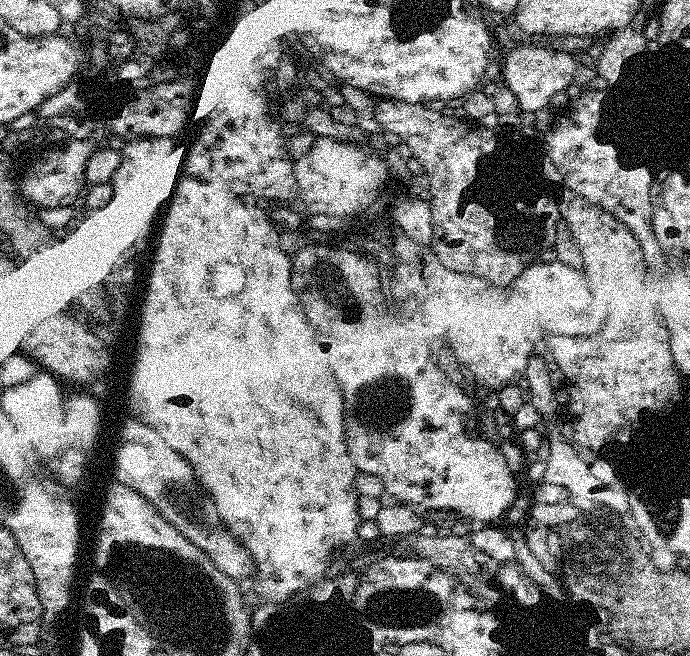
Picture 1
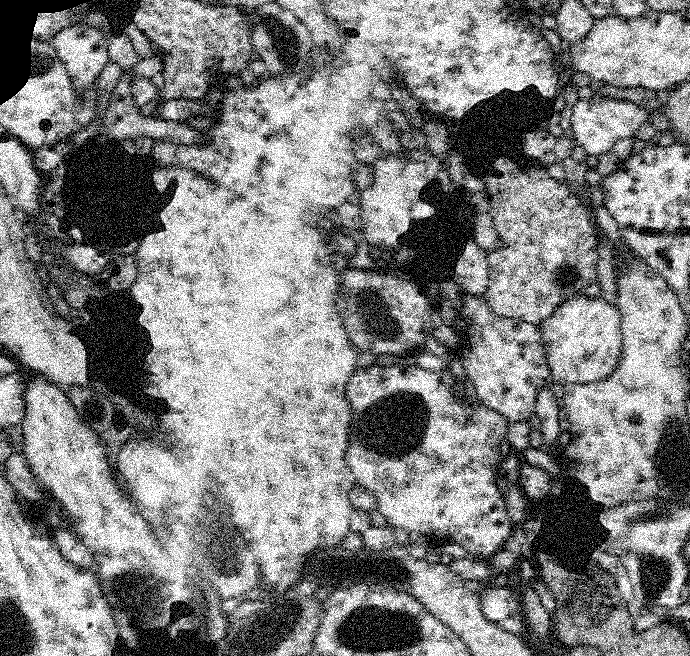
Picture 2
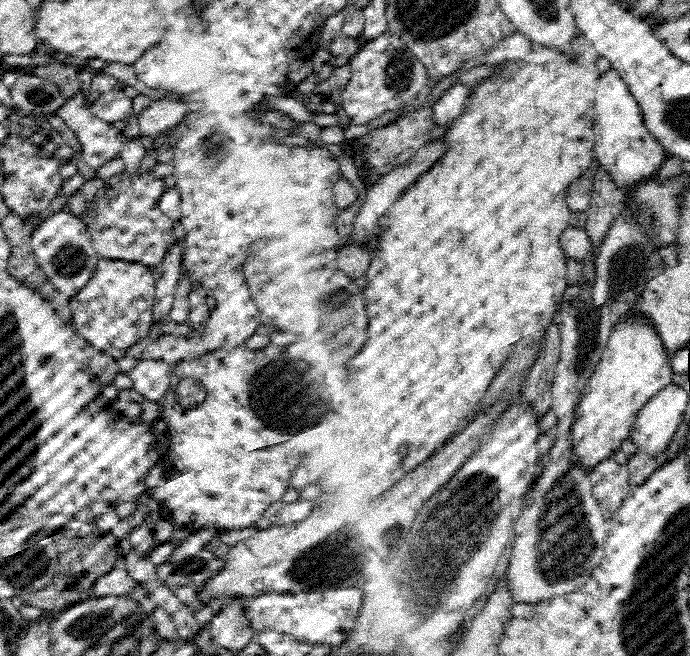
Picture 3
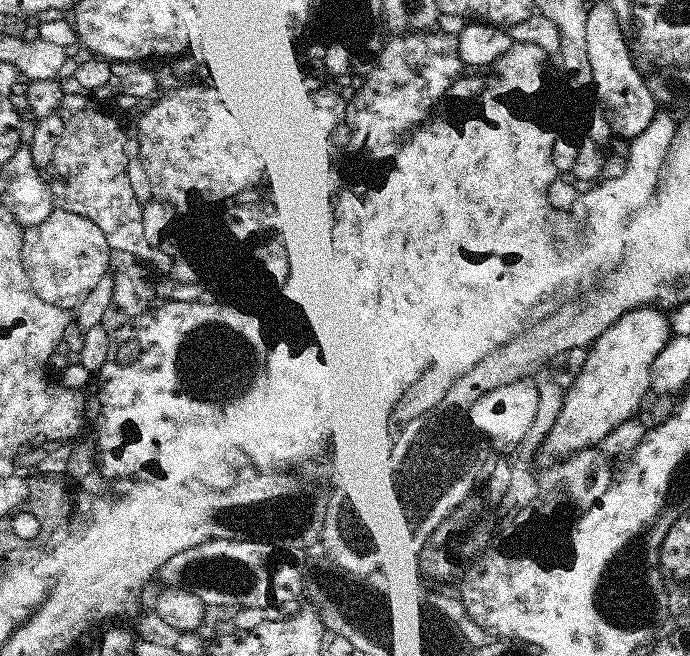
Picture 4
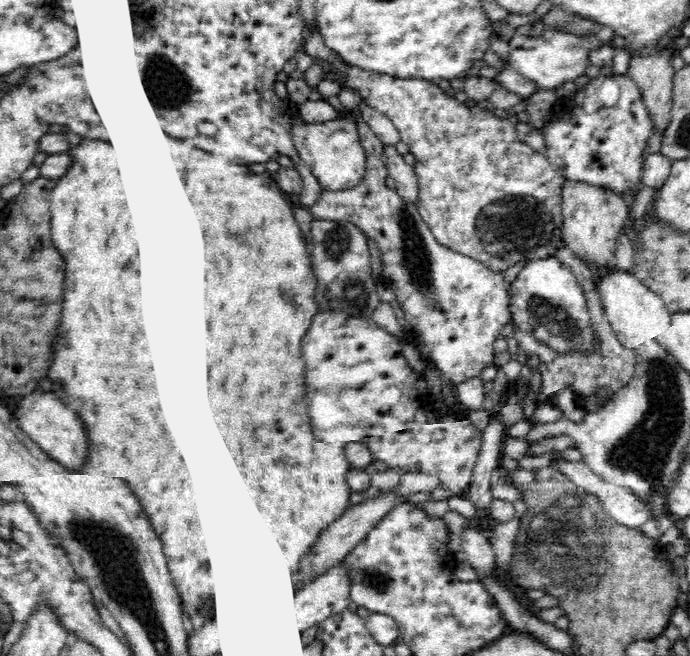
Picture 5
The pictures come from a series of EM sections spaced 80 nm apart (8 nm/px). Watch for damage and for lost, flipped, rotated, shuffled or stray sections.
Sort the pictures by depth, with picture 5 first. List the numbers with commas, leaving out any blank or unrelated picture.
5, 1, 2, 4, 3

